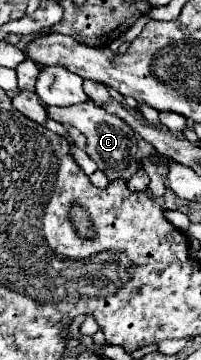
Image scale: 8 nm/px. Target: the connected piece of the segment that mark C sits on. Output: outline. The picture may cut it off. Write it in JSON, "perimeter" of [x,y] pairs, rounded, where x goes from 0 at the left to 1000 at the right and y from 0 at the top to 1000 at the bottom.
{"perimeter":[[[448,275],[408,292],[378,297],[328,297],[328,303],[239,303],[239,325],[299,342],[348,342],[368,353],[388,353],[418,381],[428,381],[428,425],[438,436],[488,458],[488,469],[537,492],[537,503],[637,503],[687,469],[697,469],[697,447],[687,447],[687,381],[667,375],[667,364],[587,336],[587,325],[547,319],[547,314],[507,314],[507,303],[488,303]]]}

